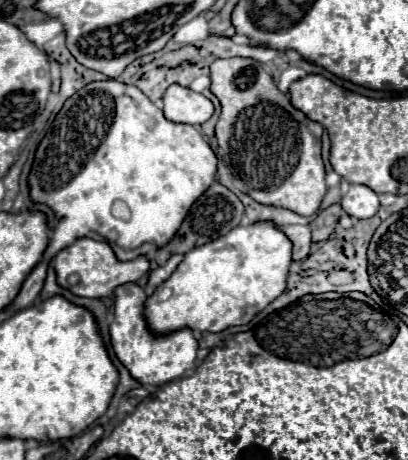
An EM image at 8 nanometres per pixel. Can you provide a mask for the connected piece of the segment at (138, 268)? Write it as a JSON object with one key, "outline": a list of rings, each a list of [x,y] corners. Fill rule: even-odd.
{"outline":[[[84,237],[84,239],[78,239],[74,245],[62,249],[52,259],[52,267],[56,271],[56,281],[62,289],[68,289],[78,297],[104,299],[104,297],[112,297],[116,287],[126,283],[136,283],[142,275],[148,273],[150,265],[146,257],[138,257],[134,261],[118,261],[108,243]]]}

